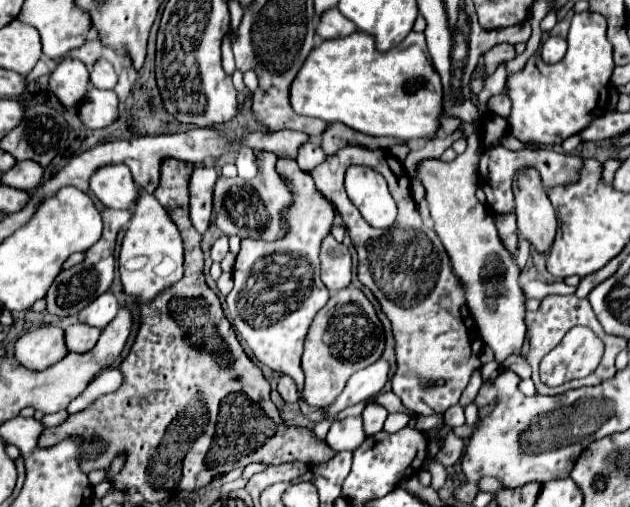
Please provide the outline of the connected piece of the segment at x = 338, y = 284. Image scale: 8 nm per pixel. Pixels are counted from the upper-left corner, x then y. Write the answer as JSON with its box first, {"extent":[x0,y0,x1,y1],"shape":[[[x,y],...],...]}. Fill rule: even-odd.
{"extent":[320,236,352,292],"shape":[[[326,236],[320,250],[322,280],[330,292],[346,288],[352,280],[352,256],[344,244],[338,244],[332,236]]]}

